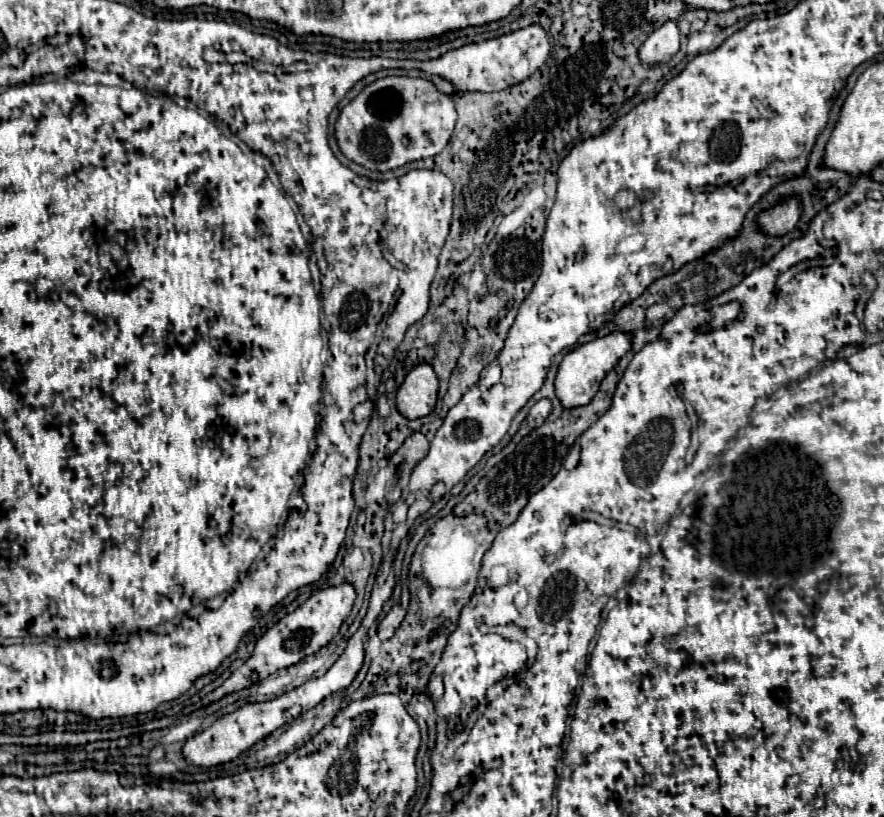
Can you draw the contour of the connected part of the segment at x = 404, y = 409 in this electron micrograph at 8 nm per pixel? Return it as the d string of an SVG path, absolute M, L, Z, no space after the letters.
M418 364L398 388L396 406L402 416L416 420L428 416L436 406L438 378L430 364Z

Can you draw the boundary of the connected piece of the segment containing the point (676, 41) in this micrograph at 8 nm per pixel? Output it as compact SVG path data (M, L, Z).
M664 22L662 26L642 44L638 58L642 64L654 66L654 64L662 64L668 58L672 58L680 49L680 31L674 22Z

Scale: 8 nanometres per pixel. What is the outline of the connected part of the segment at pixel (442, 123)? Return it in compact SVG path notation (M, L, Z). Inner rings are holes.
M386 76L366 86L346 104L336 122L336 138L342 154L368 170L394 170L408 162L440 154L454 130L456 110L450 96L436 90L424 78Z

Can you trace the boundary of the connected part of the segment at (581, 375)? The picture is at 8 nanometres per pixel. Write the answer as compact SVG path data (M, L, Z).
M612 332L604 338L596 338L594 342L582 344L580 348L568 352L564 360L560 362L554 386L556 386L556 398L564 408L578 408L584 404L590 404L590 400L596 396L600 382L604 376L618 364L618 360L630 350L630 336L622 332Z

